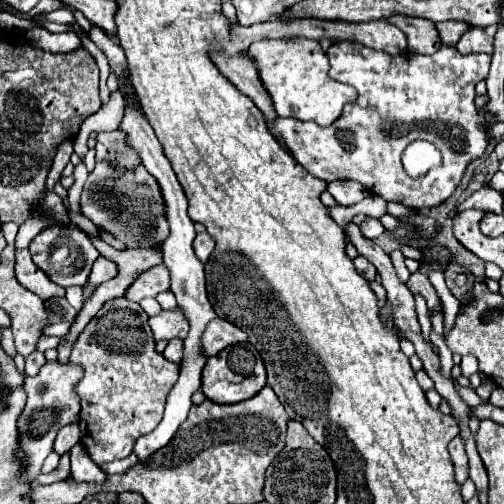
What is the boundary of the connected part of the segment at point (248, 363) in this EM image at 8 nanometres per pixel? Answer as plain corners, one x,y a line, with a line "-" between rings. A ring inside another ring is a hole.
237,343
225,347
219,355
209,357
203,367
203,393
215,403
239,403
265,387
265,365
251,343

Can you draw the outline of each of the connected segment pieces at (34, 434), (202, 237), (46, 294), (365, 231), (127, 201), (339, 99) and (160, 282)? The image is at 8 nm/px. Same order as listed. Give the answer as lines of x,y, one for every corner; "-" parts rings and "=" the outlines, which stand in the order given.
59,359
47,361
35,377
25,379
27,405
19,417
19,443
29,455
29,465
27,465
29,479
35,479
41,473
41,465
45,457
53,451
53,441
55,441
59,427
79,421
81,405
79,405
79,395
75,387
81,379
83,379
81,365
61,363
=
205,231
205,233
199,233
199,235
195,237
193,247
195,247
197,257
199,257
203,263
207,263
207,259
209,259
211,251
215,249
215,239
213,239
213,237
211,237
207,231
=
19,249
15,251
15,273
17,273
17,281
33,291
37,297
41,297
43,301
53,299
53,297
63,297
65,289
55,285
31,259
29,249
=
367,217
359,227
361,227
361,235
365,235
365,239
375,239
375,237
383,235
383,231
385,231
385,227
373,217
=
103,159
95,165
89,177
93,177
93,185
85,185
81,195
81,207
95,225
111,231
117,239
127,243
129,249
145,245
157,247
165,241
165,237
169,235
169,227
165,219
163,197
157,181
145,171
143,165
137,167
135,173
121,173
107,159
=
305,37
263,39
253,43
247,53
255,61
259,79
273,99
273,107
279,117
315,121
319,127
329,127
341,115
343,105
355,101
357,97
357,91
351,85
337,83
327,75
329,61
319,41
=
157,265
151,271
139,275
133,287
127,289
125,297
131,301
141,301
143,297
157,297
161,291
167,289
169,289
169,269
165,265

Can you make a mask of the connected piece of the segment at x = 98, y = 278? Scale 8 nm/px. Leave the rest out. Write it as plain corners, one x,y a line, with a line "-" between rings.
99,257
93,263
93,271
89,275
89,283
105,283
107,279
113,279
117,275
117,265
105,257

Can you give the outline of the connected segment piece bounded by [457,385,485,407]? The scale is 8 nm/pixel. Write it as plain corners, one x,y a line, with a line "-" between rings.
457,385
457,391
459,391
459,395
467,401
467,405
469,407
477,407
477,405
483,405
485,401
473,391
473,389
465,389
465,387
461,387
461,385

